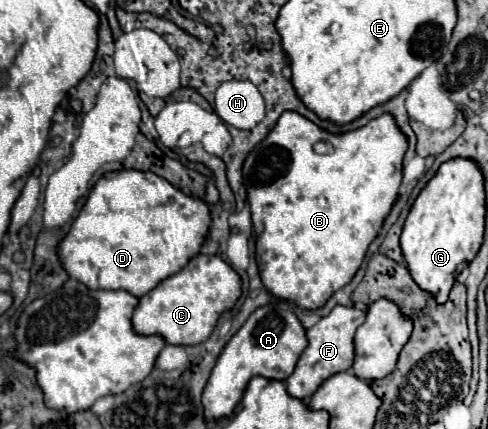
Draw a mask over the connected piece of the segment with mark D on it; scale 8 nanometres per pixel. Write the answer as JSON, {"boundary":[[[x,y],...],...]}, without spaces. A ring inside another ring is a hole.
{"boundary":[[[122,169],[104,173],[92,187],[70,233],[58,243],[58,259],[66,273],[88,289],[124,289],[134,297],[152,291],[162,279],[178,273],[198,255],[210,225],[210,211],[202,199],[188,197],[156,173]]]}

